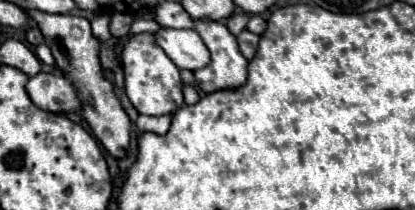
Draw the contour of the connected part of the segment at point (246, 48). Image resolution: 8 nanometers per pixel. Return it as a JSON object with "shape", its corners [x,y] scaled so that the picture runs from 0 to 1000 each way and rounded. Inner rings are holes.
{"shape":[[[583,143],[583,152],[569,171],[569,190],[573,190],[573,219],[578,219],[583,267],[588,267],[593,286],[612,276],[612,257],[617,257],[617,238],[622,238],[622,190],[627,190],[627,181],[622,181],[617,162],[598,152],[598,143]]]}

